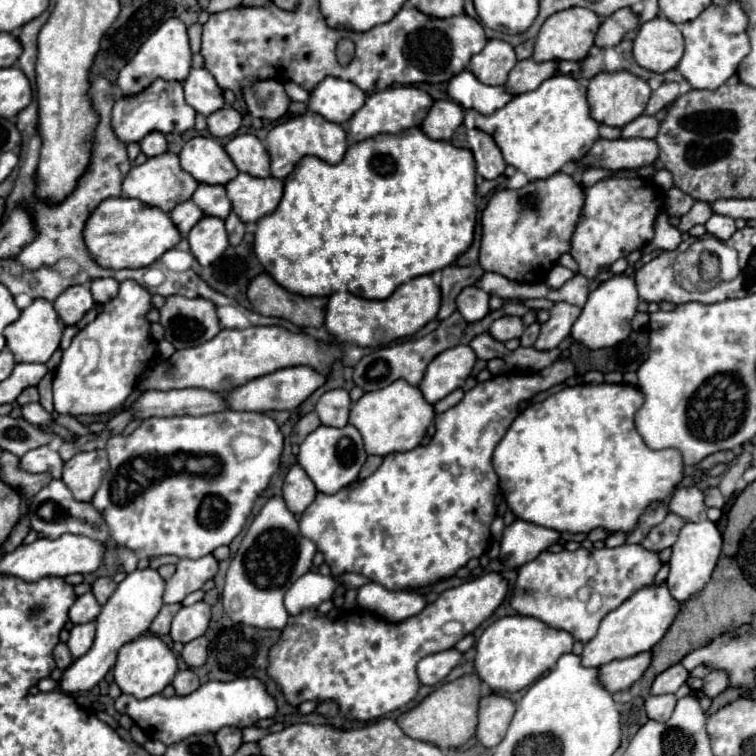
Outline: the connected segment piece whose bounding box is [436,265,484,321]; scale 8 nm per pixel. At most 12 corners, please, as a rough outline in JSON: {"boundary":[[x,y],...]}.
{"boundary":[[448,265],[442,271],[438,321],[456,311],[456,295],[482,279],[484,269]]}

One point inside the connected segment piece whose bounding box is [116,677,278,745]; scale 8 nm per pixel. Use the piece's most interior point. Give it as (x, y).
(242, 702)

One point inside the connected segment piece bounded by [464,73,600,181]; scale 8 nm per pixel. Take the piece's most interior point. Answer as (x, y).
(540, 131)

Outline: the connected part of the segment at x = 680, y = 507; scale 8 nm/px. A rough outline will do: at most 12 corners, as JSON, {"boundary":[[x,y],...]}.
{"boundary":[[680,487],[668,509],[686,521],[698,521],[704,493]]}

